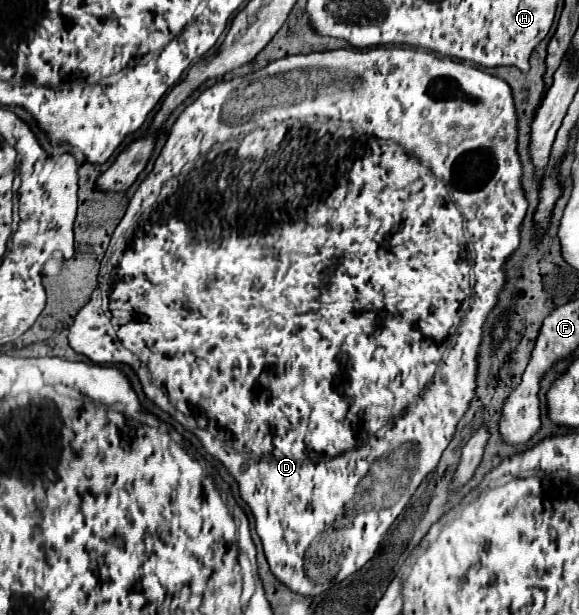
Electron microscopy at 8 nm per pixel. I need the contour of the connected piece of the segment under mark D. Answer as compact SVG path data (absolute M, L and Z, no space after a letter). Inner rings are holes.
M377 46L362 48L361 50L357 48L338 48L338 50L328 50L328 52L295 54L272 62L270 68L272 68L272 72L268 74L268 78L266 78L266 72L264 72L264 68L262 68L262 70L260 70L262 76L256 76L256 80L252 80L252 76L250 76L250 80L248 80L248 76L242 76L242 78L232 78L232 80L228 80L228 82L218 82L218 84L214 84L212 88L204 90L204 92L198 96L198 100L196 100L194 104L190 104L190 106L180 114L180 118L176 120L176 124L174 124L172 130L170 130L170 136L168 136L168 140L166 140L166 144L164 144L160 156L158 156L156 162L154 162L152 172L140 182L140 186L138 186L136 193L129 202L125 215L112 235L114 237L111 238L107 254L114 253L114 256L108 260L108 266L106 266L106 268L100 272L100 276L98 276L98 290L100 290L100 294L102 294L102 310L104 310L104 312L100 312L100 294L96 292L96 294L92 296L92 300L76 314L74 324L72 324L72 328L70 328L68 340L70 340L70 346L72 346L78 354L88 356L92 362L98 362L98 364L114 364L114 362L116 362L116 364L128 364L128 366L132 366L132 362L138 364L138 366L132 366L132 368L134 368L136 372L138 372L138 368L140 368L142 374L138 374L138 376L140 376L140 380L142 380L142 386L144 386L146 396L148 396L150 400L154 400L154 404L158 404L158 406L160 406L162 410L166 410L166 412L172 412L172 408L174 408L174 410L178 410L180 414L184 414L184 416L186 416L186 422L188 422L186 428L188 428L190 432L194 432L194 434L200 438L200 442L202 442L202 446L206 448L206 452L208 452L210 456L218 458L218 460L228 468L228 472L232 474L232 478L240 484L240 496L242 496L242 500L250 506L250 510L252 510L252 514L254 514L256 532L258 532L258 536L260 536L260 540L262 540L264 554L266 554L266 560L268 560L268 564L270 564L272 574L274 574L282 584L286 584L292 592L296 592L296 594L302 594L302 596L318 596L318 594L322 592L322 589L328 588L328 586L332 584L342 582L344 578L348 578L350 574L354 574L356 570L360 570L360 568L374 556L374 552L378 550L380 540L382 540L382 536L386 534L386 530L392 526L392 522L394 522L394 520L398 518L398 514L404 510L404 506L408 504L408 500L412 498L412 494L416 492L416 488L420 486L420 482L426 478L426 474L432 472L432 470L436 468L436 464L438 464L442 452L446 450L448 442L452 440L452 434L454 434L454 430L456 430L458 420L460 420L460 418L464 416L464 412L468 410L468 404L470 404L470 400L474 398L474 388L476 388L476 354L478 354L478 346L480 346L480 340L482 340L482 324L484 324L488 312L496 306L496 300L498 300L496 296L498 296L498 292L504 288L506 276L504 276L504 272L502 272L502 264L504 264L504 260L506 260L506 258L518 248L518 244L520 244L520 224L522 224L524 214L526 214L526 198L524 198L524 192L522 192L522 188L520 188L522 166L520 166L520 160L518 160L518 154L516 154L516 136L518 136L518 130L516 130L516 110L514 110L510 86L508 86L504 80L500 80L500 78L496 78L496 76L490 76L490 74L486 74L486 72L474 68L474 66L468 64L468 62L458 62L458 60L453 60L449 57L440 58L440 56L428 50L418 48L414 50L413 48L406 48L404 46L393 46L391 48ZM336 74L338 74L338 78L328 86L328 92L326 92L326 86L320 84L318 80L328 80L328 76L336 76ZM350 76L356 76L358 80L352 82ZM358 128L364 130L366 134L376 136L376 138L394 140L396 144L376 144L376 140L372 140L372 136L368 136L368 144L366 144L366 136L364 136ZM406 444L410 444L410 446L414 448L414 454L418 456L418 458L414 458L414 460L418 460L418 462L414 462L414 472L408 468L408 462L410 462L408 458L384 456L384 454L392 454L394 450L398 450L398 448L402 448L402 446L406 446ZM354 496L356 496L356 512L358 512L360 508L364 508L364 510L358 512L358 516L354 516L354 520L348 520L346 504L348 504ZM340 546L342 546L342 552L344 552L344 560L342 560Z

